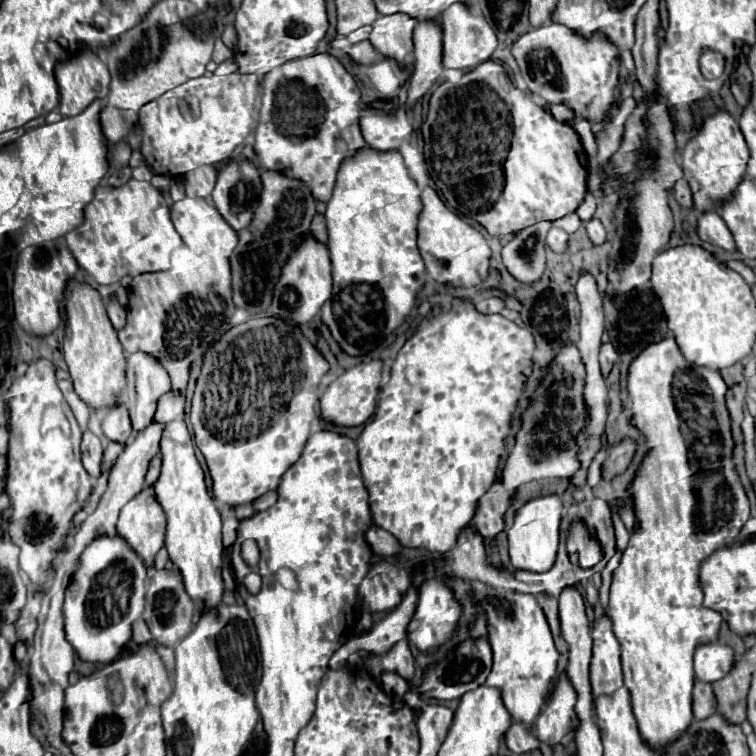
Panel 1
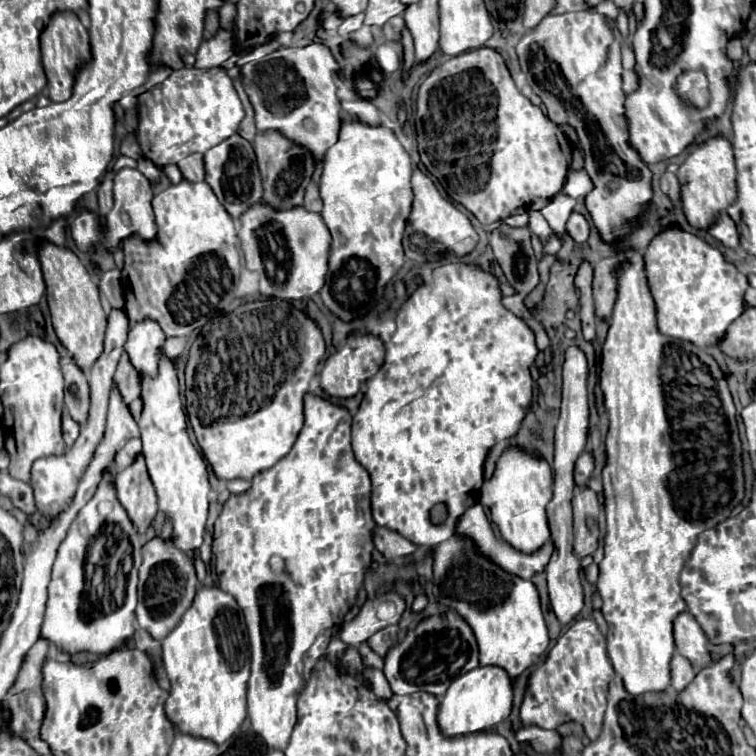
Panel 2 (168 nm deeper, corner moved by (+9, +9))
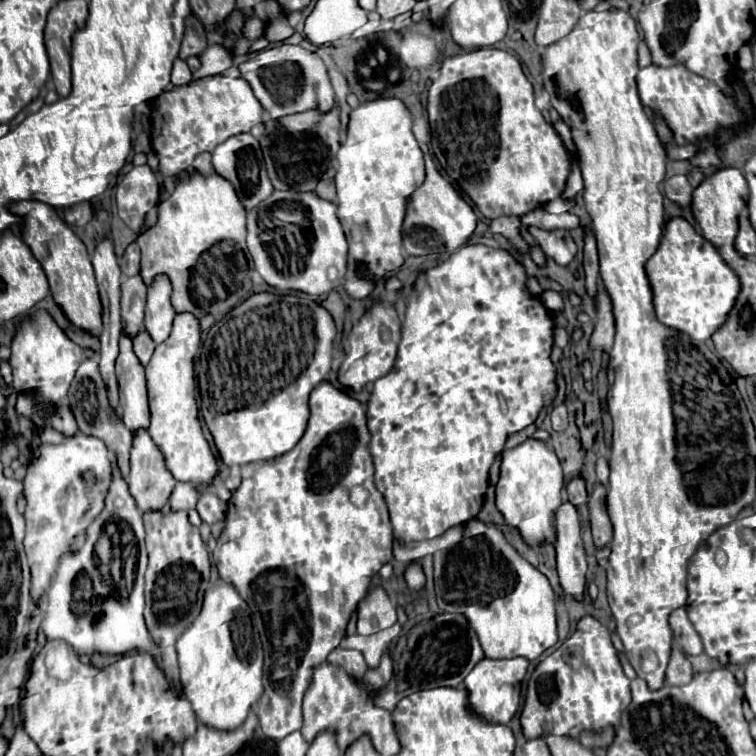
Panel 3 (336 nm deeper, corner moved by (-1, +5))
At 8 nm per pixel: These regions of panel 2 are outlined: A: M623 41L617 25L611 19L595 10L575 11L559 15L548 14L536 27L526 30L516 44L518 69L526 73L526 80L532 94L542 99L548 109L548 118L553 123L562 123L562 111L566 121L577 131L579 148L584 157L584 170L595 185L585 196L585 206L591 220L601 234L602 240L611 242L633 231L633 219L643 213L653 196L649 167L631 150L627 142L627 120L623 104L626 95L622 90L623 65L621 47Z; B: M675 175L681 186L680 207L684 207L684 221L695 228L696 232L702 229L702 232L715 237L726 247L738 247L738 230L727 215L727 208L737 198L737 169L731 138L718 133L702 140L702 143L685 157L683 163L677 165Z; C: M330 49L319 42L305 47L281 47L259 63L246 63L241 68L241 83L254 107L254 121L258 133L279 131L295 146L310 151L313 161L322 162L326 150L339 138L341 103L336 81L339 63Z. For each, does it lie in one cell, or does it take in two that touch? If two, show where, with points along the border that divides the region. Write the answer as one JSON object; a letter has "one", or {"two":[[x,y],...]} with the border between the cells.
{"A":"one","B":{"two":[[726,210],[722,209],[717,213],[717,217],[707,227],[705,232]]},"C":"one"}

